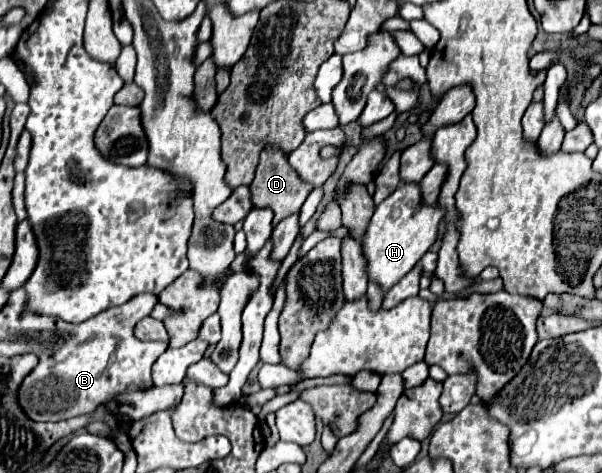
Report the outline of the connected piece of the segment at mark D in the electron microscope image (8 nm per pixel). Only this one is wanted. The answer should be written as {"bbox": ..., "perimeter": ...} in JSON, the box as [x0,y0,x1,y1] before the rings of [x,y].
{"bbox":[250,146,312,224],"perimeter":[[[266,146],[264,152],[260,154],[260,164],[258,164],[256,176],[250,184],[250,192],[252,192],[252,204],[256,208],[270,206],[274,210],[274,224],[276,224],[282,218],[286,218],[288,214],[294,214],[296,210],[302,208],[306,196],[312,192],[312,184],[302,182],[302,178],[296,174],[296,170],[292,170],[286,154],[278,146]]]}

